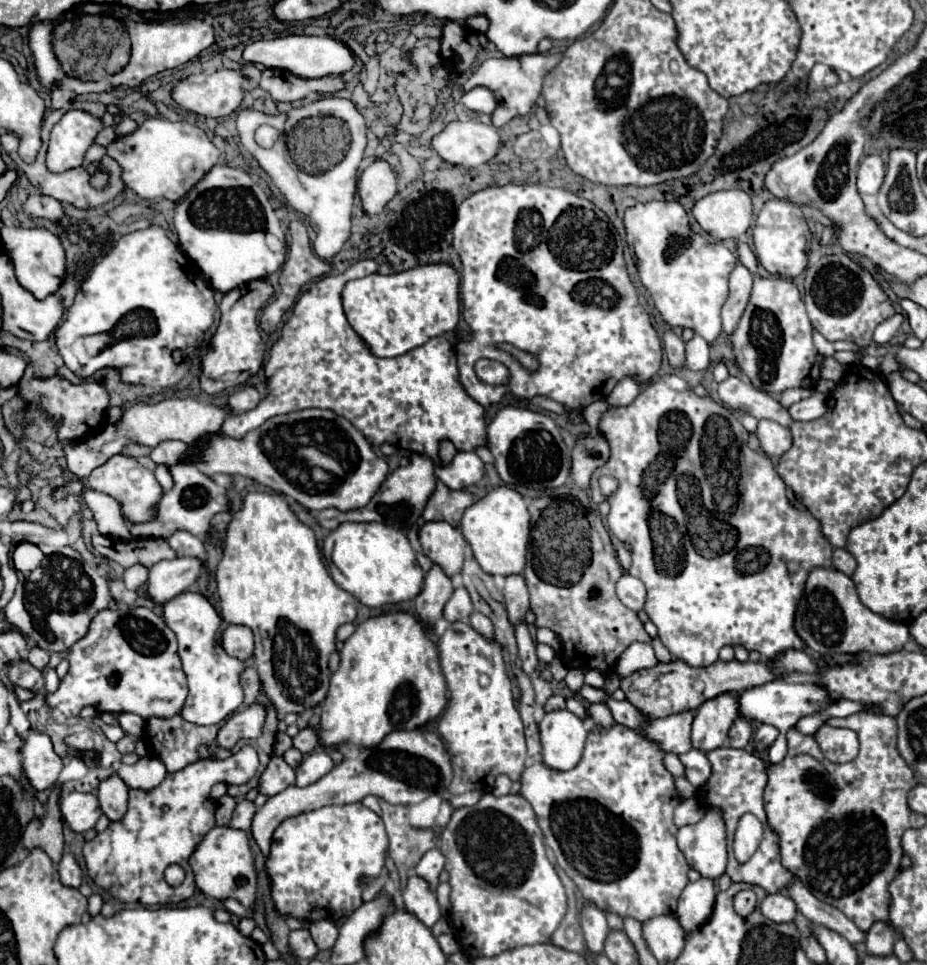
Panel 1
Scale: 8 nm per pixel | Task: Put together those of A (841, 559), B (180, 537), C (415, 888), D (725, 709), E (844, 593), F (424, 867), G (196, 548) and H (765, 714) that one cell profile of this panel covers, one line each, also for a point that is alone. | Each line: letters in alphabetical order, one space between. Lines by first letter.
A
B G
C
D
E
F
H

